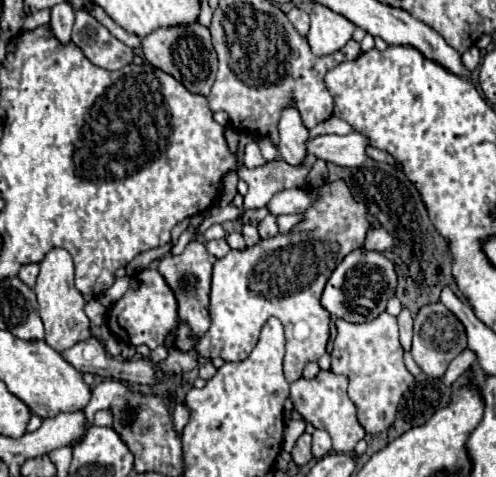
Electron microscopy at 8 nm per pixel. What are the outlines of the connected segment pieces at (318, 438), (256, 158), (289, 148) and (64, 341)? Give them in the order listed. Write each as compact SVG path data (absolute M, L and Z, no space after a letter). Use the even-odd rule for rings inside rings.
M316 430L312 436L314 436L314 440L312 440L312 456L314 458L320 460L322 456L326 456L326 454L332 452L332 440L330 440L328 432Z
M250 142L250 144L246 146L246 150L244 150L244 166L246 166L246 168L258 168L258 166L262 166L264 162L266 162L266 160L262 158L258 144L256 144L256 142Z
M290 104L282 108L280 120L278 120L278 150L280 158L288 164L300 164L306 156L306 140L308 140L308 128L304 126L300 112Z
M54 248L46 254L46 258L40 262L40 274L34 286L36 298L38 298L38 312L40 318L44 318L46 328L46 344L50 344L54 350L66 350L82 340L88 340L90 334L90 322L84 314L84 298L74 286L74 266L72 256L64 248Z

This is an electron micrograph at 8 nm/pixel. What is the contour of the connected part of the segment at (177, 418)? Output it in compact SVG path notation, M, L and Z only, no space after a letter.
M176 404L176 408L174 408L174 412L172 412L172 418L174 418L174 430L176 432L182 432L182 428L186 426L186 422L188 422L188 408L184 406L184 404Z

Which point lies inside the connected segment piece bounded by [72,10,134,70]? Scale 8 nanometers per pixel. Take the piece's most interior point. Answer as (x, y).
(99, 47)

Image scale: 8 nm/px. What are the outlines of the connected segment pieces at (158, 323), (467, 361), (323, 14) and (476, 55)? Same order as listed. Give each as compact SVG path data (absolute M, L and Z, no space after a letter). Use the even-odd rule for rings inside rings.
M146 268L138 272L130 280L126 294L108 312L108 328L118 340L132 344L132 346L146 344L150 350L154 350L156 346L162 346L170 330L176 326L178 326L176 298L172 290L168 288L166 280L162 278L162 274L154 268Z
M466 348L462 354L458 354L452 362L450 362L450 366L448 366L448 370L446 370L446 374L444 374L444 378L442 378L442 382L444 384L452 384L452 382L456 382L456 378L458 376L462 376L472 364L476 362L476 356L474 356L474 352L470 352L470 348Z
M314 4L310 20L312 24L306 38L316 56L334 54L352 38L354 24L322 4Z
M472 46L468 52L464 52L462 54L462 64L472 72L480 64L480 50L476 46Z

